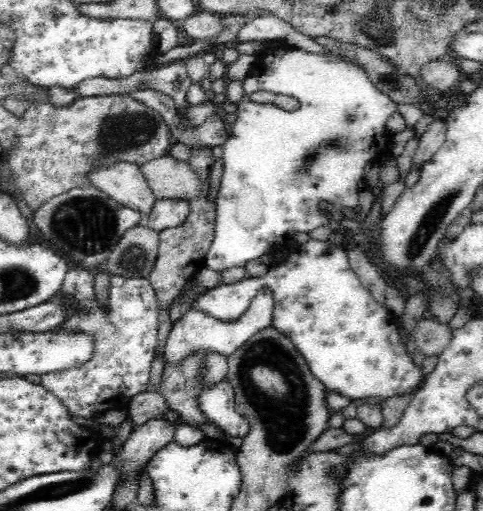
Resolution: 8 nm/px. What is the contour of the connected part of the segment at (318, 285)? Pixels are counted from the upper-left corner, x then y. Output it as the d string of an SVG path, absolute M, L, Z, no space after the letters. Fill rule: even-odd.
M310 239L303 244L294 245L287 261L270 269L264 276L247 276L243 281L231 285L218 284L216 288L198 296L194 300L194 306L207 311L220 321L232 321L246 312L258 291L265 289L273 292L275 300L271 325L287 335L304 357L312 374L320 379L329 391L358 403L371 399L379 401L392 396L408 395L412 393L414 386L424 380L422 367L412 361L411 345L404 345L403 339L400 338L394 315L362 286L348 262L343 244L338 245L334 239Z

